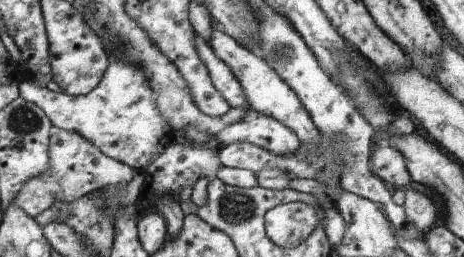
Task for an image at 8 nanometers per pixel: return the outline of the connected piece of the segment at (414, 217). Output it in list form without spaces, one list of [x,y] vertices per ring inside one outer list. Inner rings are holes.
[[[407,187],[405,191],[405,215],[407,221],[413,223],[421,232],[429,231],[435,227],[437,221],[438,208],[435,206],[433,199],[425,193],[421,193]]]

